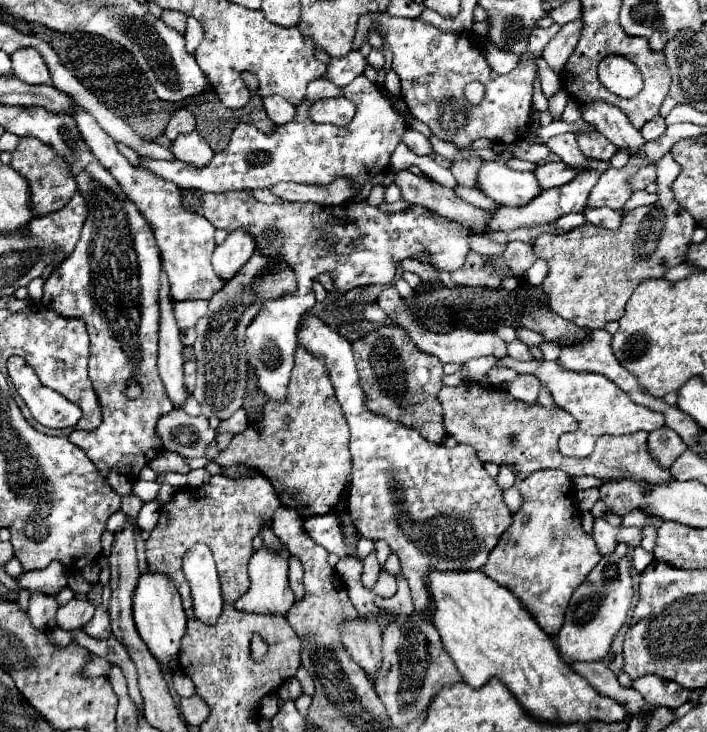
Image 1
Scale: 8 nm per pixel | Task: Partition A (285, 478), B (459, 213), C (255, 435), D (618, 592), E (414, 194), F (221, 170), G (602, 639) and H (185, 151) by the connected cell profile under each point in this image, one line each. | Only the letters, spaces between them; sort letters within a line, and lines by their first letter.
A C
B E
D G
F
H

